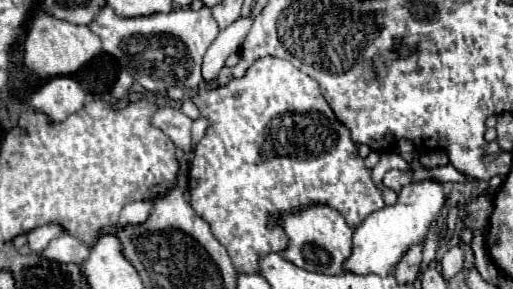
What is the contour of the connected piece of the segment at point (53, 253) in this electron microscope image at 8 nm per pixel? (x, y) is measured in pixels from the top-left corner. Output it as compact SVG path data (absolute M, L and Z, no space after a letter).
M62 234L60 238L54 238L40 256L48 258L48 260L64 262L64 264L68 264L68 262L82 264L82 262L86 262L88 254L90 254L90 248L84 246L78 238L74 238L70 234Z

